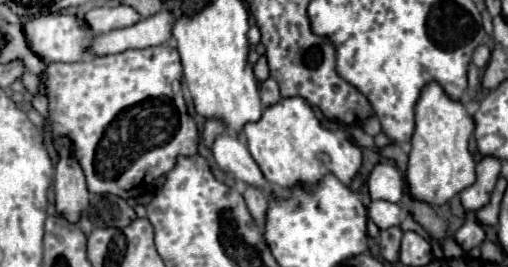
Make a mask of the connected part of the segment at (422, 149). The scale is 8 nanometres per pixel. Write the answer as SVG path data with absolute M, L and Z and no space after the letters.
M438 83L426 85L416 103L416 131L412 135L412 151L406 169L408 189L414 199L440 207L476 181L474 159L468 151L472 131L474 121L468 117L464 105L452 101Z

